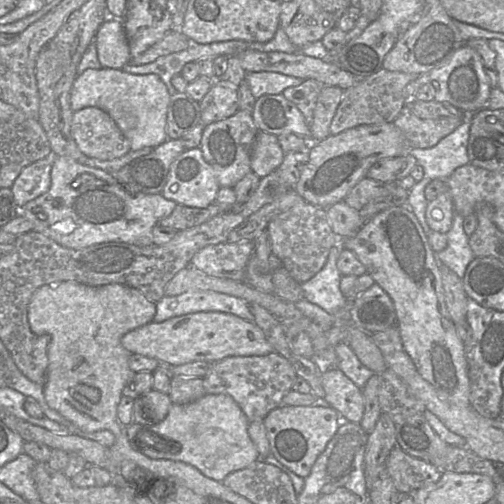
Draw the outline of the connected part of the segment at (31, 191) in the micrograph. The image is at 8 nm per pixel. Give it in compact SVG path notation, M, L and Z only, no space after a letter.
M52 152L52 155L22 169L10 188L15 202L20 208L49 190L51 185L51 169L55 156Z

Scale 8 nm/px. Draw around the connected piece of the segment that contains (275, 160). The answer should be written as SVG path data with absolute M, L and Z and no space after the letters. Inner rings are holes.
M259 131L251 151L251 170L263 178L279 168L284 156L278 136Z

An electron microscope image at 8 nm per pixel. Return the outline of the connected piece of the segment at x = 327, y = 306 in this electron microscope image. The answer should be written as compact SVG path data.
M339 239L338 243L331 248L324 267L311 279L301 284L304 299L335 316L347 304L347 298L340 289L342 274L337 268L337 260L343 249Z

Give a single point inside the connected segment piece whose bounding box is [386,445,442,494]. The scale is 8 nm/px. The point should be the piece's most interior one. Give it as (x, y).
(408, 473)

